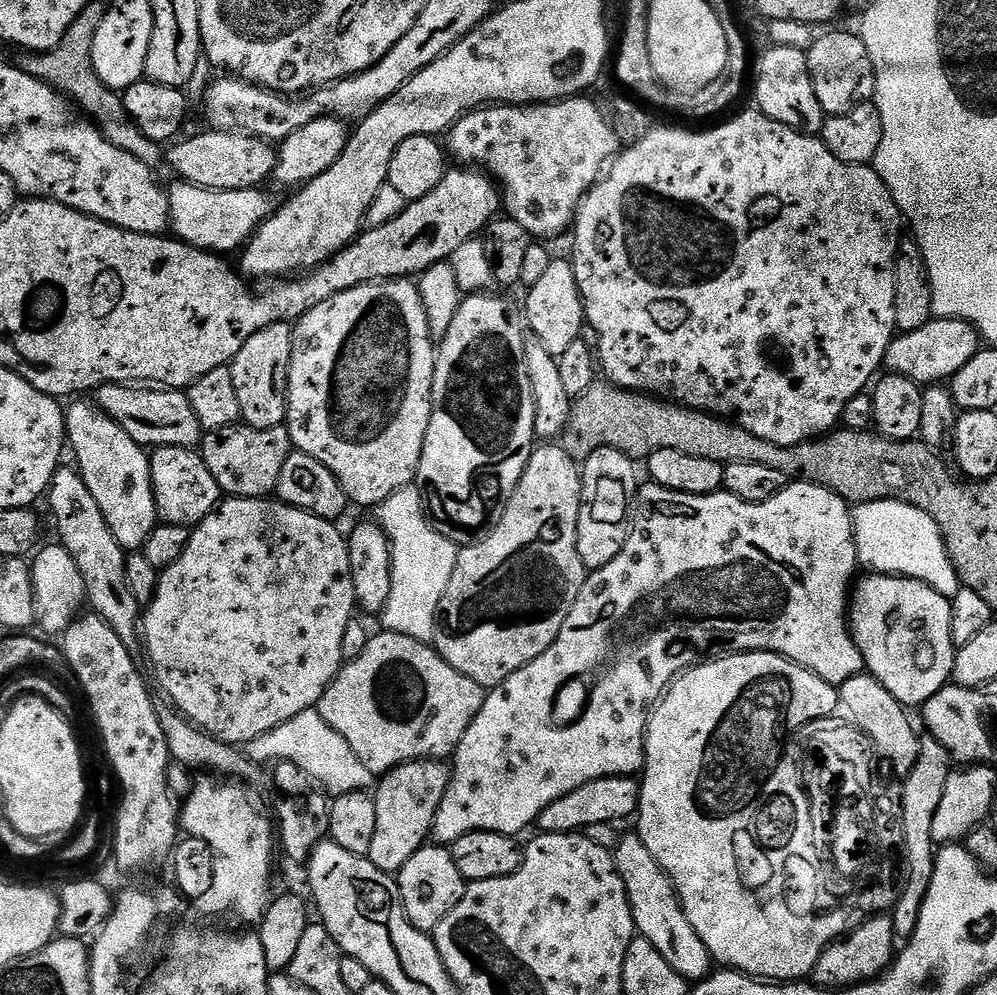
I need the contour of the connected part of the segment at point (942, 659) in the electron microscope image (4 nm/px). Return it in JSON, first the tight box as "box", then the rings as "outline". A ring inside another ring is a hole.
{"box":[850,574,957,706],"outline":[[[868,574],[865,580],[857,579],[854,584],[854,591],[850,596],[850,631],[852,639],[855,640],[858,650],[864,659],[864,667],[894,698],[905,706],[923,706],[934,694],[938,694],[943,688],[948,687],[953,679],[956,670],[957,646],[952,641],[952,602],[949,597],[938,594],[930,585],[921,583],[920,580],[910,580],[906,576],[885,576],[883,574]]]}

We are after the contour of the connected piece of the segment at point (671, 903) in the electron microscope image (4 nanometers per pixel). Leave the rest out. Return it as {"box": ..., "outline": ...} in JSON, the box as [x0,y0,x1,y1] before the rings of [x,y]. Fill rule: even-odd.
{"box":[614,834,704,973],"outline":[[[639,834],[622,837],[620,845],[614,848],[614,855],[616,869],[626,886],[637,933],[645,936],[658,950],[658,954],[662,954],[662,958],[670,962],[670,966],[674,966],[679,972],[687,973],[688,956],[694,955],[695,952],[703,953],[704,944],[698,938],[694,926],[690,926],[684,907],[680,904],[680,898],[676,895],[672,881],[668,879],[664,868],[656,861],[654,854],[646,850],[646,842],[642,842]]]}

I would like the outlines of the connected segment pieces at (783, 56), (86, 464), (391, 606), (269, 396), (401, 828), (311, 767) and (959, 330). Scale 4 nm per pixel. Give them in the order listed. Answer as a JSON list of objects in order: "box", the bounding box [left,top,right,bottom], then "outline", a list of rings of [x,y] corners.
[{"box":[754,48,826,134],"outline":[[[768,48],[760,56],[760,61],[755,61],[754,76],[756,72],[756,104],[755,107],[763,112],[774,122],[782,122],[782,126],[790,126],[796,132],[805,134],[820,134],[824,131],[826,113],[814,94],[814,82],[810,78],[808,57],[805,49],[800,48]]]},{"box":[64,402,158,550],"outline":[[[92,402],[67,409],[64,431],[67,447],[76,455],[80,477],[90,486],[90,494],[94,494],[94,502],[102,509],[102,518],[106,518],[110,534],[118,538],[125,550],[143,549],[158,526],[149,453]]]},{"box":[375,487,458,641],"outline":[[[419,487],[400,488],[381,502],[375,512],[375,519],[392,543],[392,585],[382,613],[383,627],[415,640],[431,641],[436,634],[436,616],[440,613],[442,594],[446,594],[446,586],[450,586],[454,574],[458,546],[430,523]]]},{"box":[231,322,292,430],"outline":[[[288,322],[271,324],[258,334],[246,338],[246,346],[238,350],[238,354],[231,362],[232,377],[234,378],[234,390],[238,394],[238,406],[240,407],[240,419],[247,427],[258,430],[270,430],[279,428],[288,418],[288,379],[290,378],[290,362],[292,361],[292,329]]]},{"box":[368,758,451,874],"outline":[[[436,758],[410,760],[383,773],[374,788],[378,822],[374,825],[374,838],[370,841],[368,861],[378,866],[378,870],[399,874],[402,866],[410,862],[412,855],[419,848],[425,847],[427,840],[424,839],[432,836],[438,806],[451,780],[449,765],[444,765],[444,762]]]},{"box":[264,710,374,797],"outline":[[[309,710],[287,720],[266,737],[268,749],[264,756],[271,762],[287,762],[296,764],[306,774],[315,778],[325,793],[333,797],[342,796],[347,792],[363,792],[371,789],[374,784],[374,773],[366,768],[354,754],[354,750],[334,729],[321,718],[319,711]]]},{"box":[884,318,980,386],"outline":[[[933,318],[924,327],[916,331],[897,335],[887,354],[884,364],[895,375],[905,376],[921,386],[936,386],[941,382],[951,381],[956,372],[971,362],[971,358],[979,352],[980,335],[975,327],[963,320],[946,320]]]}]

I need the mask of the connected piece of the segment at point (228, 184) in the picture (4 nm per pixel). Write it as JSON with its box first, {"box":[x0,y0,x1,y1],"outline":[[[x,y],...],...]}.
{"box":[166,130,278,192],"outline":[[[208,130],[205,136],[192,136],[189,140],[183,140],[173,143],[172,153],[166,156],[183,183],[208,188],[211,192],[230,192],[263,185],[263,180],[267,176],[269,179],[276,171],[278,156],[273,145],[257,140],[255,136]]]}

